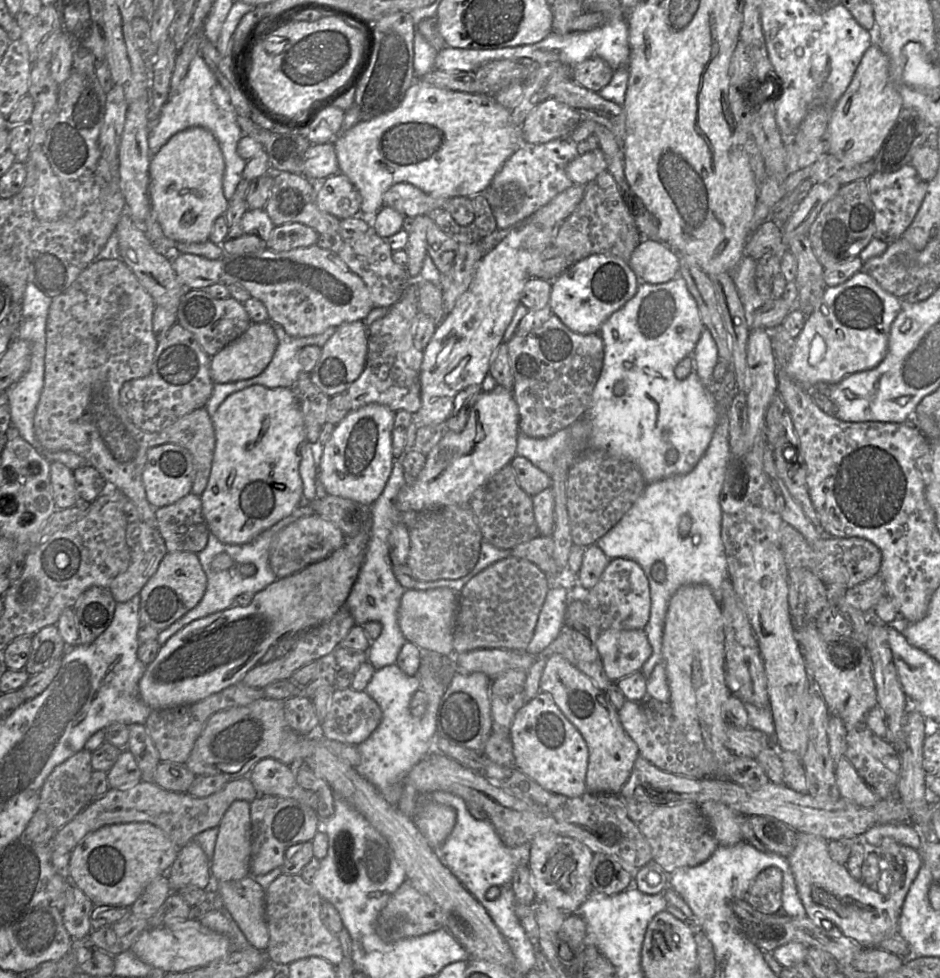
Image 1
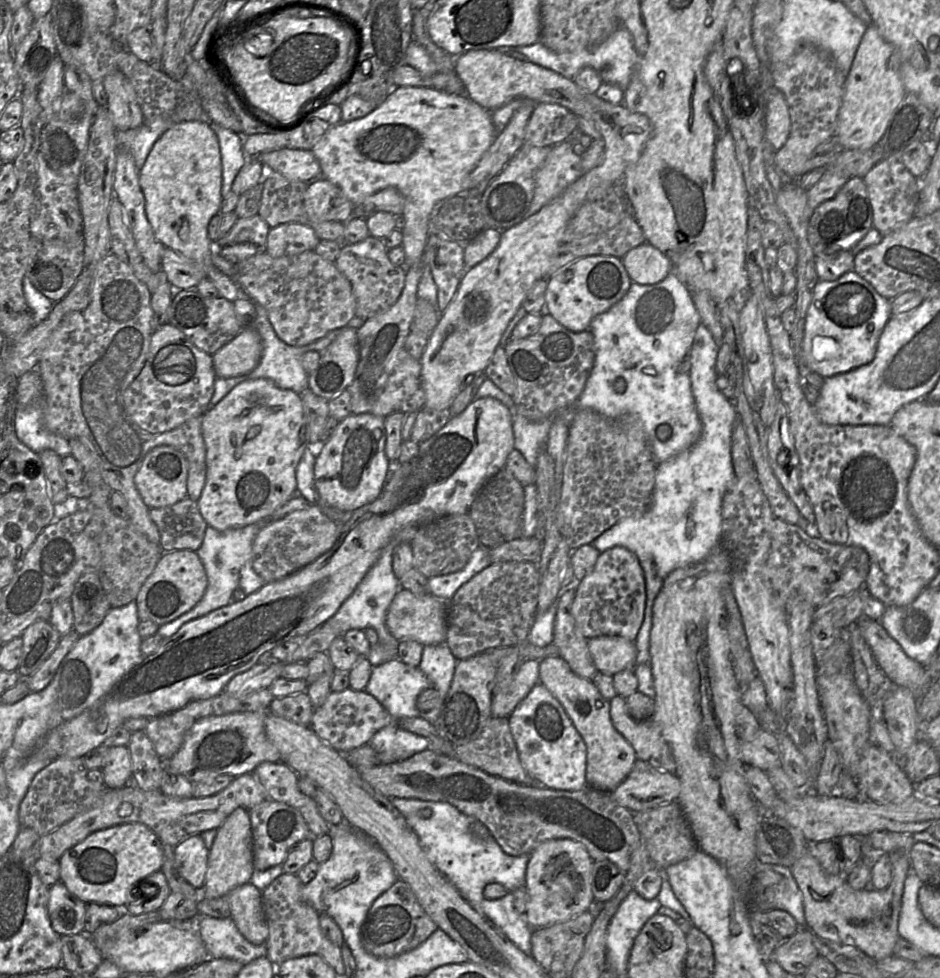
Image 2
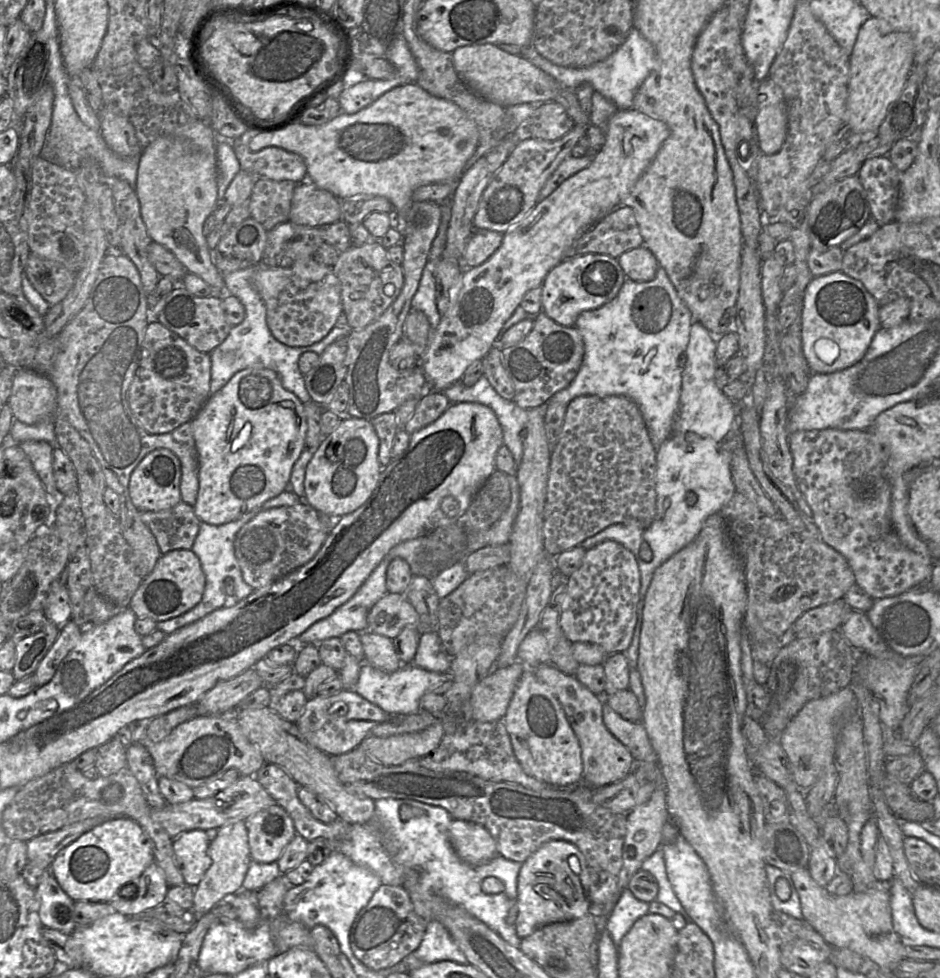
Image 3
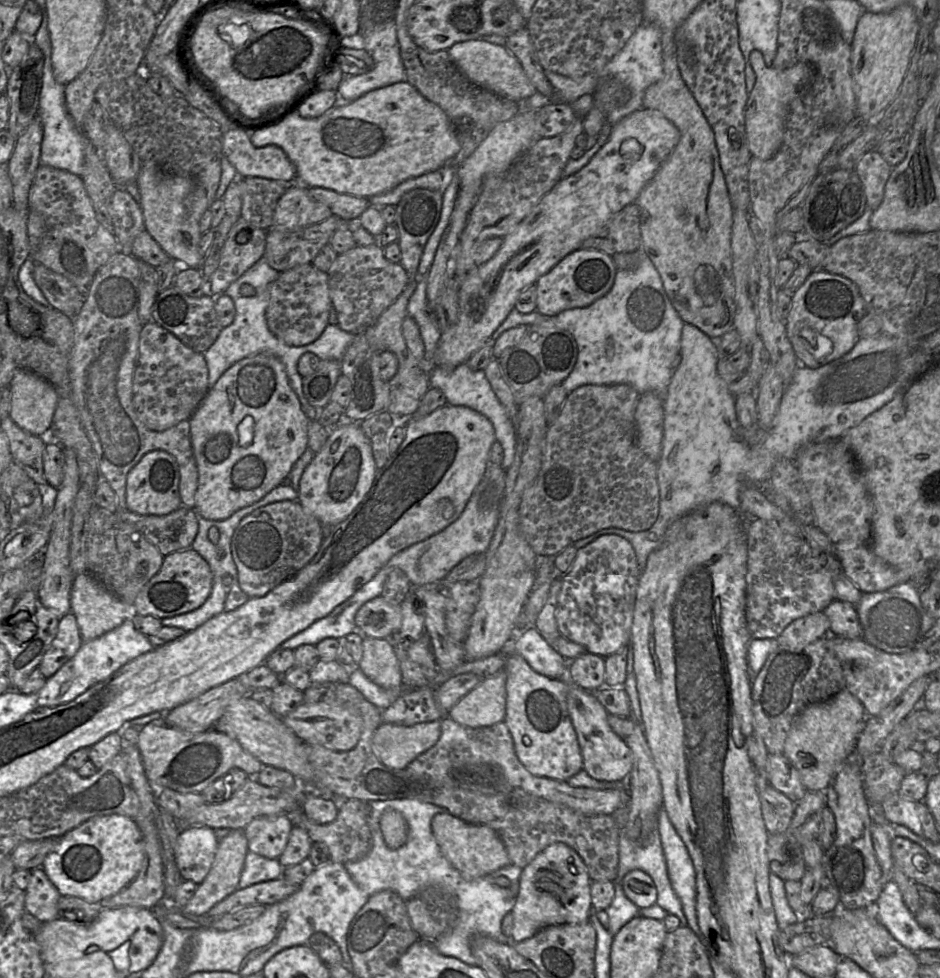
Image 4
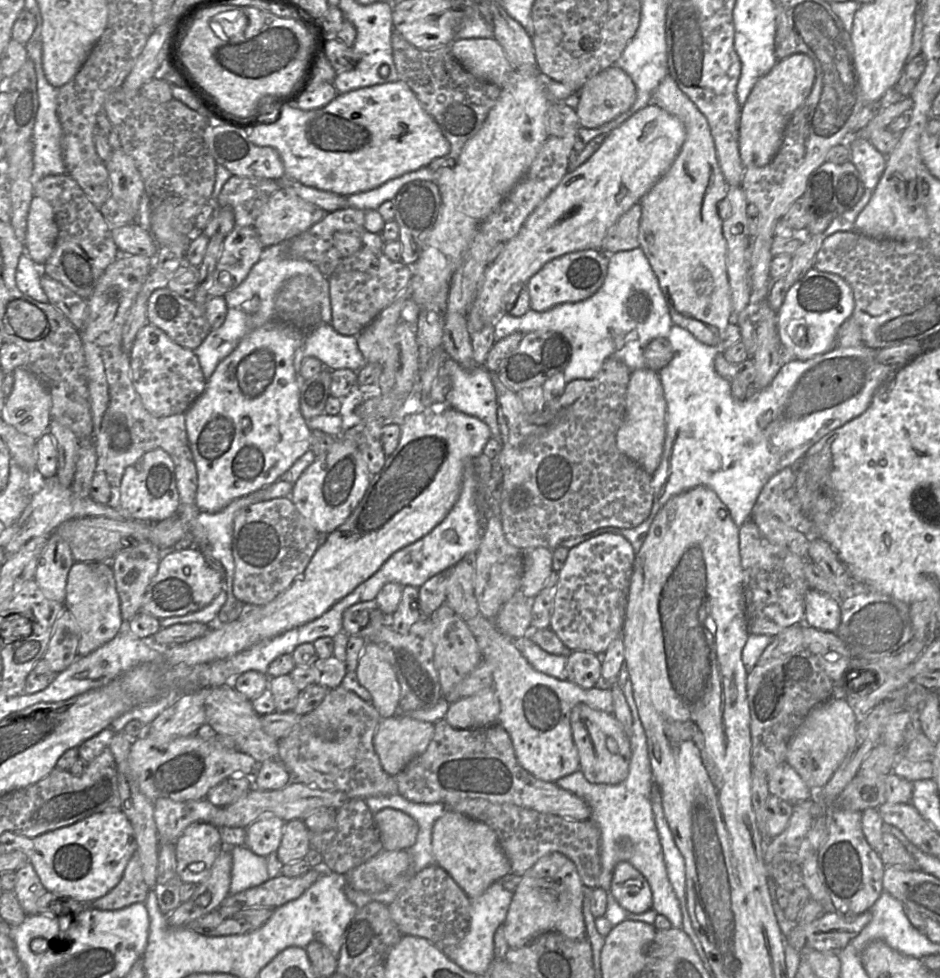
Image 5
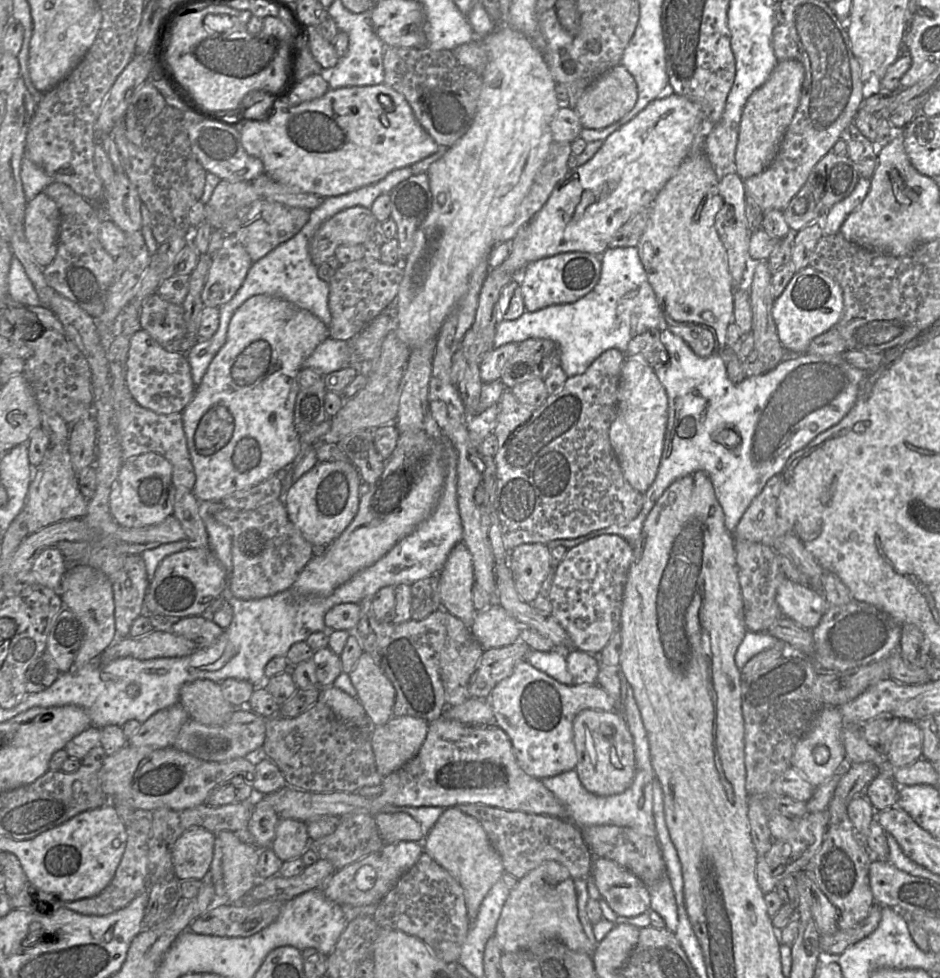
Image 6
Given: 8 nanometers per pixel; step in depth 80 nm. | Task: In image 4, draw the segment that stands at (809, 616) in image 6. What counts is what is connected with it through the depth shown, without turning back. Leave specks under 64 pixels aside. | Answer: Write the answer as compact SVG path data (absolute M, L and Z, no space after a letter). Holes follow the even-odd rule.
M838 599L833 600L824 614L830 621L830 633L847 639L862 639L862 631L855 606Z

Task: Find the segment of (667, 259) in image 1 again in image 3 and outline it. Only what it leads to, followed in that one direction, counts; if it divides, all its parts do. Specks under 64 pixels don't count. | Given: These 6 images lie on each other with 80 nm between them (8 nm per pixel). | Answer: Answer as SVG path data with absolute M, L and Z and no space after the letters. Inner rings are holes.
M644 245L622 253L618 258L626 278L636 282L648 282L655 278L659 263Z

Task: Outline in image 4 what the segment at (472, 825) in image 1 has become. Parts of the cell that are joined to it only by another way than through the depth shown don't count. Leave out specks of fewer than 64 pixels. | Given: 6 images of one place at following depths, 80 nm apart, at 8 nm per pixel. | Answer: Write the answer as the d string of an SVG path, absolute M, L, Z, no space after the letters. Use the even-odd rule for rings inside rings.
M409 798L374 800L368 802L368 804L368 826L371 832L370 849L361 859L348 861L344 865L352 880L370 896L383 890L390 890L396 892L407 901L428 886L442 887L450 892L453 889L458 889L458 887L462 890L476 891L481 890L482 887L488 887L488 883L492 883L494 878L502 876L511 882L510 890L516 899L519 891L519 880L522 868L514 864L509 864L489 875L473 880L466 880L442 854L433 835L431 821L436 815L448 812L444 807ZM387 809L400 812L408 823L409 831L407 841L398 849L389 848L381 832L380 818Z

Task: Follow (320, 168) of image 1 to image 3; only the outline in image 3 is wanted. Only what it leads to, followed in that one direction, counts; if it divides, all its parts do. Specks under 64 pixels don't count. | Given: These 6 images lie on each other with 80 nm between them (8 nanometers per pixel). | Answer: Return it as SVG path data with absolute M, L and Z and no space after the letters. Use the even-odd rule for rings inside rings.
M250 130L231 140L241 170L275 181L301 183L307 180L307 167L300 155L274 146L251 151L248 142L255 134L255 131Z

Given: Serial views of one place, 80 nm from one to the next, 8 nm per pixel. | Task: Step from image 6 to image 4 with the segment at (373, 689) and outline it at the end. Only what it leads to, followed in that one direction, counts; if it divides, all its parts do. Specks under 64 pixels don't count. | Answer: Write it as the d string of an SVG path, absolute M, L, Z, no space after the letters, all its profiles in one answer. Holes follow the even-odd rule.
M371 637L362 639L359 668L380 687L398 693L398 696L403 693L399 661L389 639Z

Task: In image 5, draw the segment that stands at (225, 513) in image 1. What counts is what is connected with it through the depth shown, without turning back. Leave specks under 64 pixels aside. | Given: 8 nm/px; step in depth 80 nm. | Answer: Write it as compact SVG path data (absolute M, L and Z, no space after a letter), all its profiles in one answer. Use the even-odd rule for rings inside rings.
M278 321L251 331L217 365L203 392L184 413L198 476L195 504L200 511L219 512L232 501L275 483L310 449L312 431L300 411L300 383L294 369L294 354L308 333Z

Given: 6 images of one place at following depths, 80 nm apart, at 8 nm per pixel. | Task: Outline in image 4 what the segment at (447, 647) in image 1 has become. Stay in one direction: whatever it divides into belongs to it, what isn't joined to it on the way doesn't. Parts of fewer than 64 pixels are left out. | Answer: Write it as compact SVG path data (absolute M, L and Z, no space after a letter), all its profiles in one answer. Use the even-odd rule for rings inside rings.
M378 596L360 607L355 615L353 632L362 639L387 638L401 625L400 605L393 605Z

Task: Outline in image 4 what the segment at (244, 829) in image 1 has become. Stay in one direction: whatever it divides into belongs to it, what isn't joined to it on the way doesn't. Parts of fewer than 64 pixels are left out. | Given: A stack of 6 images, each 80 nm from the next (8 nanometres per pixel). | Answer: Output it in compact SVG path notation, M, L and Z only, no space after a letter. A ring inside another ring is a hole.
M232 829L226 837L219 841L214 860L207 876L197 885L193 896L182 908L183 911L197 916L205 915L214 905L233 893L238 888L248 851L248 842L244 829Z

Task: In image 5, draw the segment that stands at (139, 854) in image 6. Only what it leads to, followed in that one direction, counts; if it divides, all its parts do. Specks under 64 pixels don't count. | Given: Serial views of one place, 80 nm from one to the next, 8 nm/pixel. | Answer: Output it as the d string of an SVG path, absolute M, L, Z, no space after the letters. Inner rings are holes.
M137 851L129 860L120 882L106 895L88 904L99 910L118 910L131 904L144 902L151 889L144 881Z

